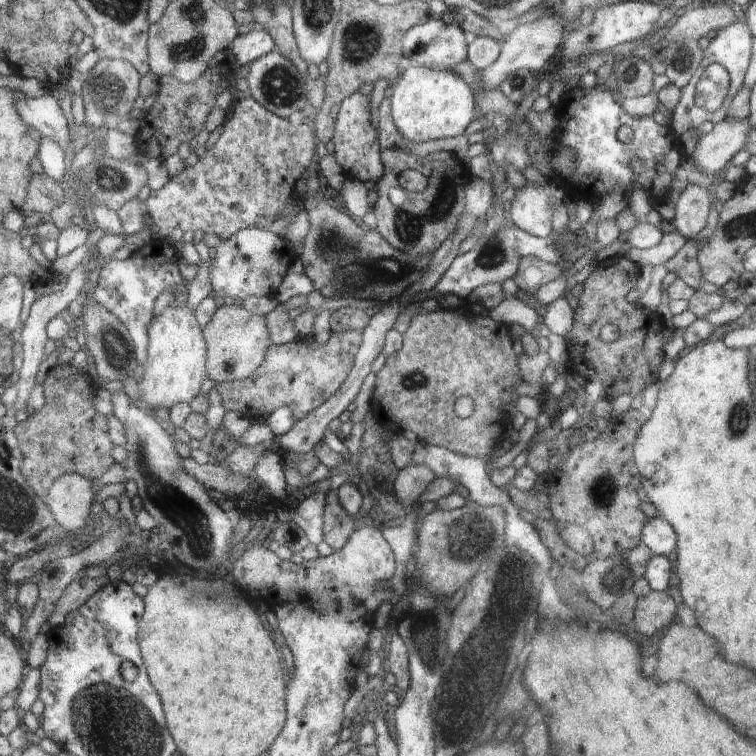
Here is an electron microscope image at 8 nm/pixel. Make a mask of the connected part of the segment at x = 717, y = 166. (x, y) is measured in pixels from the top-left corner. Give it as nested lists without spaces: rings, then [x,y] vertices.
[[[748,117],[746,119],[724,120],[716,124],[712,132],[708,134],[702,133],[696,151],[690,158],[698,164],[698,169],[713,175],[718,174],[720,170],[726,168],[726,164],[732,160],[733,155],[746,148],[750,131],[753,128],[754,126]]]

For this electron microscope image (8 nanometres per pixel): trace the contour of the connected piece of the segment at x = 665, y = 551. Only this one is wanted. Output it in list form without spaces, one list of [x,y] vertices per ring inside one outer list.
[[[648,519],[644,526],[642,543],[654,554],[668,557],[676,548],[676,534],[666,519]]]

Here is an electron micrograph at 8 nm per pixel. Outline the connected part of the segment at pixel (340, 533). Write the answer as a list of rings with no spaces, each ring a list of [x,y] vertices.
[[[330,490],[325,496],[323,511],[323,542],[334,551],[342,549],[354,532],[354,517],[340,507],[336,490]]]

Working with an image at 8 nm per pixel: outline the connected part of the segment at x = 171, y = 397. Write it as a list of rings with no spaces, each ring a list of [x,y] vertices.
[[[186,301],[180,304],[171,303],[152,320],[150,336],[148,359],[142,364],[144,376],[138,383],[144,407],[156,412],[160,407],[170,410],[180,402],[190,403],[201,392],[200,384],[206,378],[204,374],[207,374],[207,370],[204,370],[207,346],[204,346],[205,340],[198,316]]]

